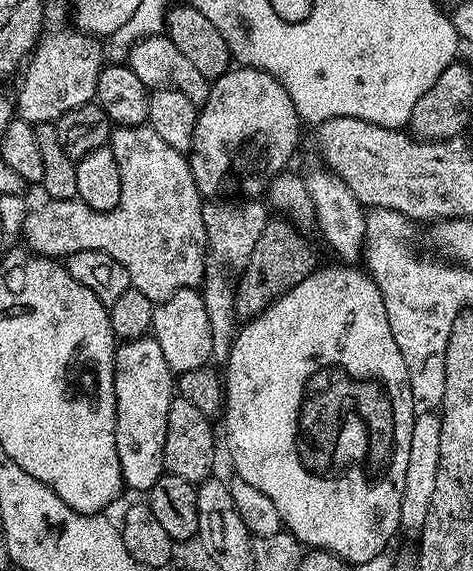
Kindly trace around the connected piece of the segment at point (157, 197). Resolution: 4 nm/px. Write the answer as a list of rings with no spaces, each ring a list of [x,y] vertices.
[[[150,125],[141,127],[115,127],[113,131],[114,138],[123,142],[123,151],[121,150],[121,158],[119,168],[121,169],[121,201],[112,209],[112,211],[98,211],[97,209],[89,209],[89,205],[80,203],[75,199],[52,199],[43,201],[39,208],[28,210],[27,214],[21,220],[21,235],[27,238],[27,243],[32,252],[36,255],[46,255],[48,259],[62,260],[64,257],[77,253],[78,251],[100,251],[101,253],[109,253],[109,257],[113,257],[113,261],[121,261],[121,265],[127,267],[127,272],[131,278],[131,285],[138,289],[141,293],[145,293],[145,297],[149,297],[152,301],[162,301],[168,299],[170,295],[179,291],[183,287],[198,288],[203,281],[205,272],[205,260],[207,257],[207,234],[205,233],[205,225],[203,224],[203,205],[204,196],[199,194],[195,178],[191,172],[191,164],[188,156],[182,151],[173,149],[173,145],[165,145],[165,141],[161,141],[161,137],[157,137],[157,133]]]

